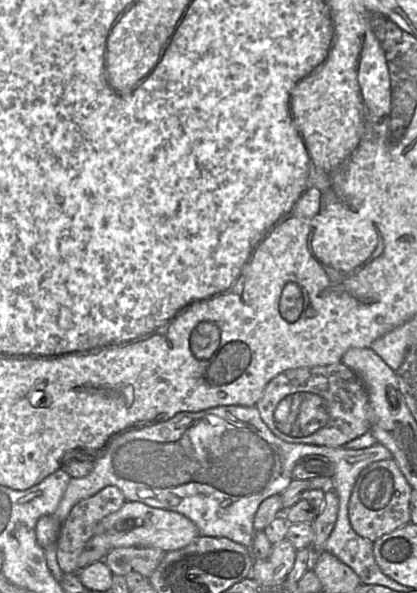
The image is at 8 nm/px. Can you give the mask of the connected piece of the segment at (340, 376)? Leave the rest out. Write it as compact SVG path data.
M341 362L284 371L266 385L256 403L263 422L278 438L291 443L343 447L349 441L365 434L371 428L371 406L361 378Z

